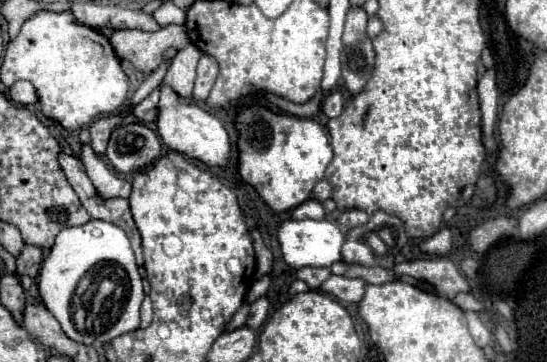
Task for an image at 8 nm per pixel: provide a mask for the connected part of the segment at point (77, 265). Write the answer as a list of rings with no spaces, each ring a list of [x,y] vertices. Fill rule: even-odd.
[[[89,220],[83,226],[65,228],[57,234],[55,246],[49,250],[47,258],[41,264],[39,272],[39,294],[45,304],[45,308],[53,314],[53,318],[61,324],[63,332],[79,344],[105,344],[125,332],[139,328],[139,306],[145,298],[143,294],[143,282],[135,264],[133,248],[127,238],[127,234],[113,222],[105,220]],[[113,262],[113,276],[117,288],[115,290],[115,308],[109,308],[107,314],[99,314],[99,308],[91,306],[93,294],[85,294],[83,280],[87,276],[93,276],[91,284],[99,284],[103,278],[101,264]],[[119,274],[119,282],[117,282]]]

